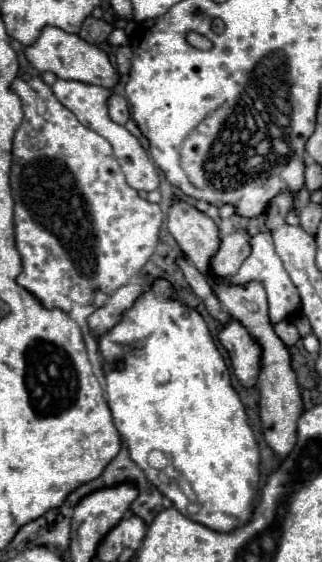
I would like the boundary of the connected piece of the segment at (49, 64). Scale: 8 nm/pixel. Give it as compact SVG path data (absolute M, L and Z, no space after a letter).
M54 26L42 28L38 40L24 48L24 56L38 72L54 72L62 80L80 80L80 82L96 84L96 86L104 86L104 88L112 88L118 82L118 74L116 74L114 66L110 64L104 50L100 50L94 44L84 42L76 34L62 32L60 28L54 28Z

